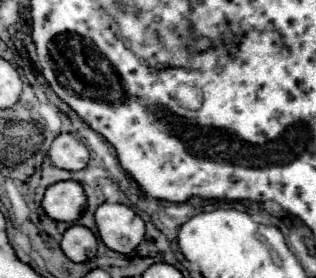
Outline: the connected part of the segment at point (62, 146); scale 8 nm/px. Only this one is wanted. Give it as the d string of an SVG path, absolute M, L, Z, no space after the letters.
M60 134L48 152L52 164L62 170L82 170L90 160L88 148L72 134Z

